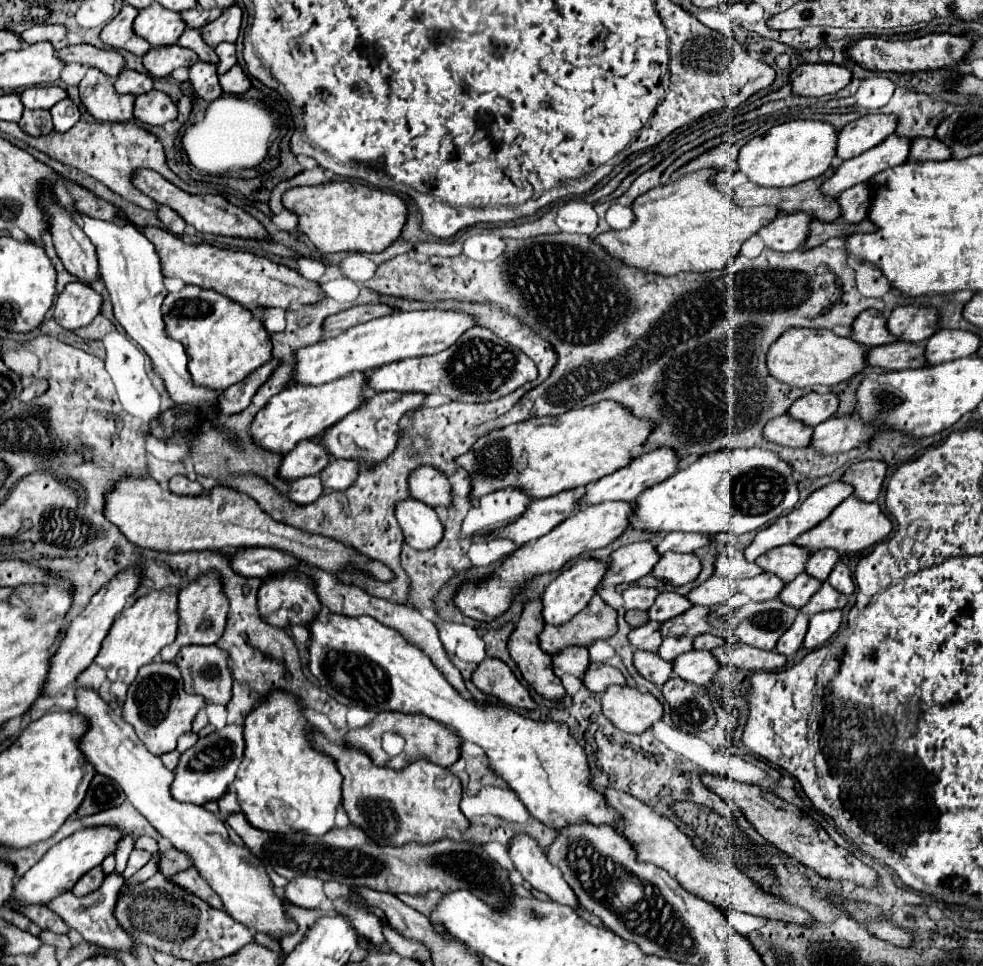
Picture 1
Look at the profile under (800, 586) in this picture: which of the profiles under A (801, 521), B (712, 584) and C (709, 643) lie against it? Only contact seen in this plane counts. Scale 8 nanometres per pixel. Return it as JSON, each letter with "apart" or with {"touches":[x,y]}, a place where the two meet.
{"A":"apart","B":"apart","C":"apart"}

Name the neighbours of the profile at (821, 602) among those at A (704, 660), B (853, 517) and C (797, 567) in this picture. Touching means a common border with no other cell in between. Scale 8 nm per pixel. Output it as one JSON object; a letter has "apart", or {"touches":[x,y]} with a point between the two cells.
{"A":"apart","B":"apart","C":"apart"}

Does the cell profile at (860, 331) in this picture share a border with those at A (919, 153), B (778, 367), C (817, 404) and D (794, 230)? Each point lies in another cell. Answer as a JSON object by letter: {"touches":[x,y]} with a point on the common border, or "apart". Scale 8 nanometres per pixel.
{"A":"apart","B":{"touches":[858,342]},"C":"apart","D":"apart"}

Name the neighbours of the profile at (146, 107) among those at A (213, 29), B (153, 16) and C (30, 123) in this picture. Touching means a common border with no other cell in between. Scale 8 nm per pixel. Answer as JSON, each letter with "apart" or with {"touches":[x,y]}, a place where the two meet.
{"A":"apart","B":"apart","C":"apart"}

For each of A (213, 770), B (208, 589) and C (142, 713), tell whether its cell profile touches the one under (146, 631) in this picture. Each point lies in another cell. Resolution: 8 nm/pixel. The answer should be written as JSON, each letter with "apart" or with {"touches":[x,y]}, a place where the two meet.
{"A":"apart","B":{"touches":[177,625]},"C":{"touches":[139,669]}}

